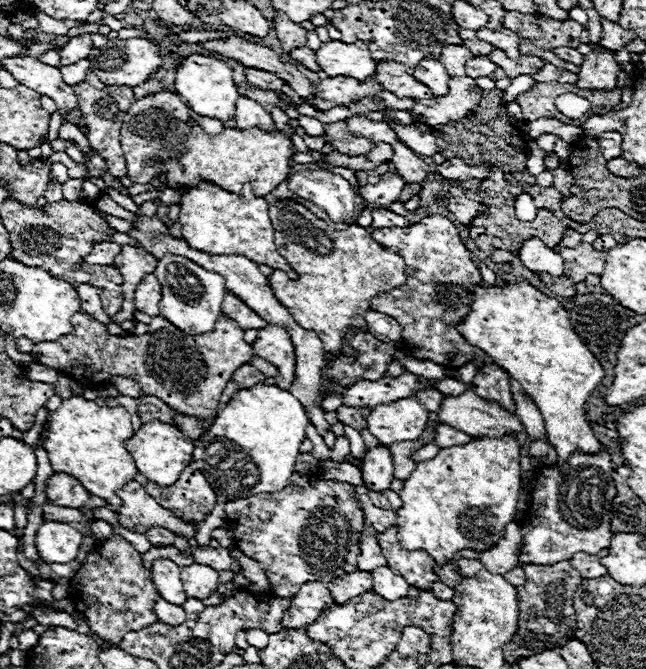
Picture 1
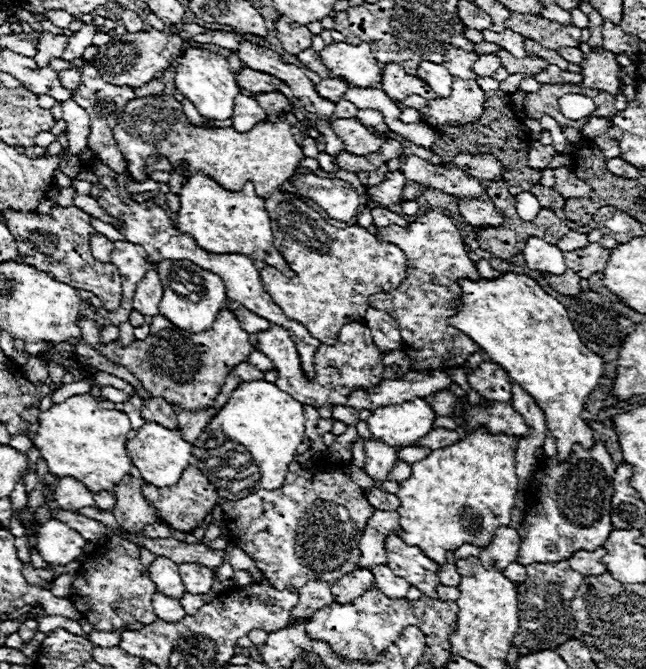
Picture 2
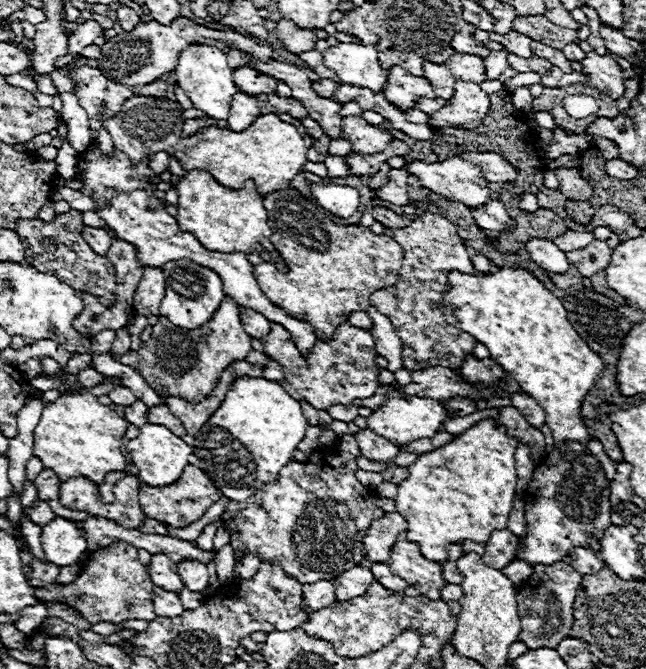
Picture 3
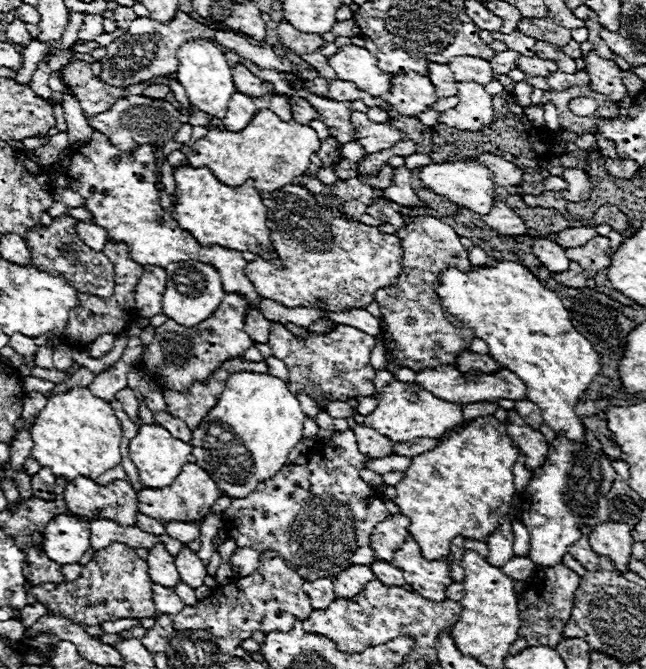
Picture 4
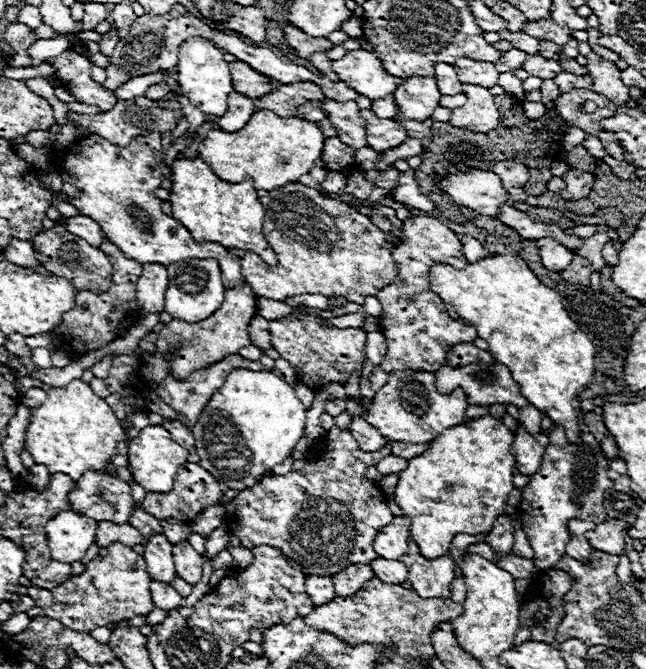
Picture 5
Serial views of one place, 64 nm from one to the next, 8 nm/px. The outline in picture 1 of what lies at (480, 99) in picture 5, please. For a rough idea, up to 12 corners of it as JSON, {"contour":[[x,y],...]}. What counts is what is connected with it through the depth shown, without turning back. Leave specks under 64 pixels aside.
{"contour":[[452,78],[448,96],[420,100],[416,122],[462,120],[480,104],[474,78]]}

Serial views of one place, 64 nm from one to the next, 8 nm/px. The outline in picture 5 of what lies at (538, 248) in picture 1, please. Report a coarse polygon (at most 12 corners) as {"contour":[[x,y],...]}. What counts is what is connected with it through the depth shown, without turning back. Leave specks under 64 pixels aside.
{"contour":[[554,238],[536,240],[542,264],[564,270],[574,254]]}

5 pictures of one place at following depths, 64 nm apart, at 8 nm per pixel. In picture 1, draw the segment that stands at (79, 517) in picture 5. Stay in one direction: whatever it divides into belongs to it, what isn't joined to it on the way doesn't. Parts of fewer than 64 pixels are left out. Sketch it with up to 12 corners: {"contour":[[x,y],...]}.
{"contour":[[48,520],[36,532],[44,562],[66,564],[78,556],[84,536]]}

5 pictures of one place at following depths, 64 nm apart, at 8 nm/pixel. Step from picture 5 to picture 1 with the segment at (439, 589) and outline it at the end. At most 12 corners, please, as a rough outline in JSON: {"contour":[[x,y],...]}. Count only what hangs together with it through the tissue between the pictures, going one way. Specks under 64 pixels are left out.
{"contour":[[396,528],[380,536],[394,574],[432,592],[436,562],[420,550],[406,550]]}

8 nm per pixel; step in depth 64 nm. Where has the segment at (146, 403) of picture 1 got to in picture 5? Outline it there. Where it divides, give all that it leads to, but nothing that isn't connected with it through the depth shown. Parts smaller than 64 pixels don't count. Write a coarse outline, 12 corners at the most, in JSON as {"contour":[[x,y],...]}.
{"contour":[[164,420],[172,440],[188,452],[196,452],[192,432],[178,420]]}

